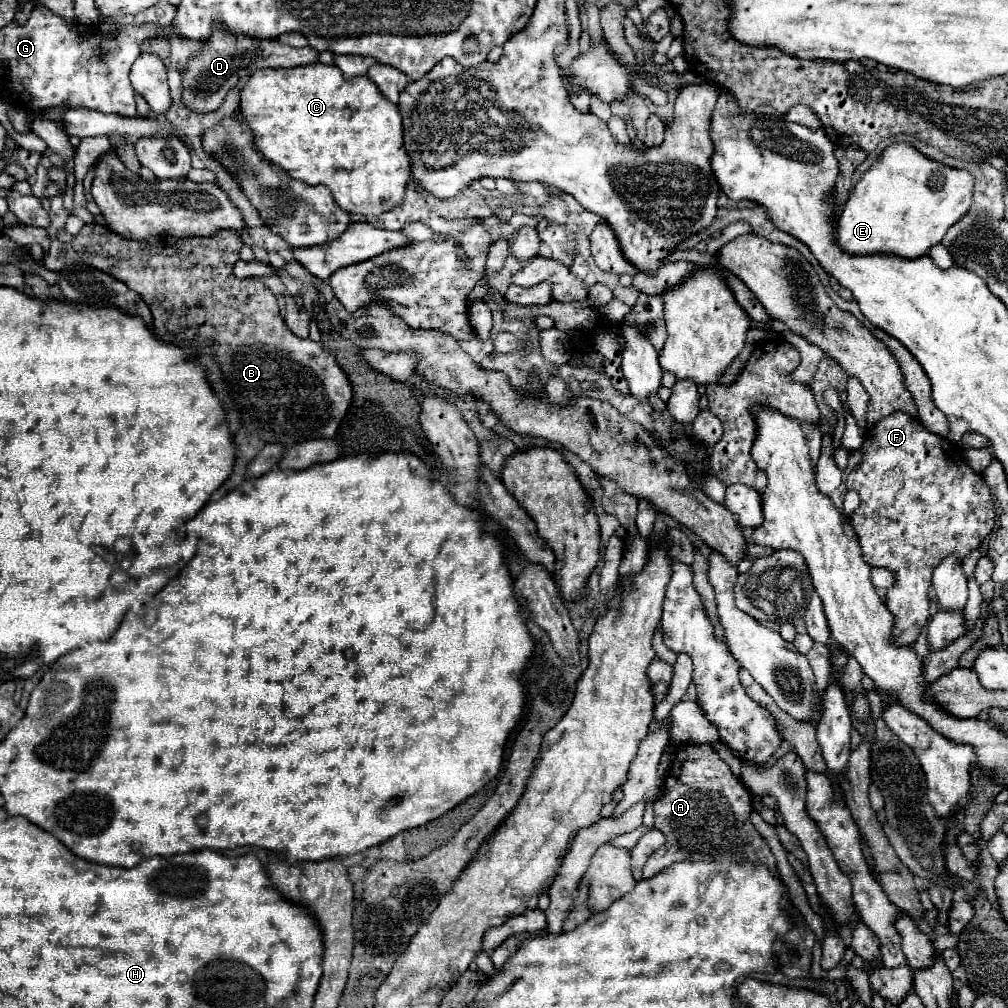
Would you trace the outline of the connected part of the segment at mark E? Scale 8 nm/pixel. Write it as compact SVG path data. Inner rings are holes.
M892 144L852 188L836 226L838 246L852 256L894 254L906 260L920 258L968 212L972 184L970 172L928 160L910 144Z

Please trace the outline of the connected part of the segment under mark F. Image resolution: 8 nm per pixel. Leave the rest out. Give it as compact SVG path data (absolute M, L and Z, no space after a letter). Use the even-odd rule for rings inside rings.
M896 410L894 414L890 414L890 416L886 416L886 418L882 418L880 422L876 422L870 430L866 430L866 438L864 438L864 444L862 444L862 460L860 460L860 464L854 468L854 472L850 472L848 474L848 478L846 478L846 488L848 490L854 490L854 492L858 492L858 496L860 496L860 506L850 514L850 524L852 524L852 528L854 528L854 532L858 534L858 540L860 540L860 546L862 546L862 554L864 554L864 562L868 562L870 566L884 566L884 568L888 568L892 574L894 574L894 586L890 586L888 590L886 590L886 606L888 606L888 610L894 614L894 640L900 644L900 646L912 646L914 642L916 642L916 638L918 638L918 634L920 634L920 630L922 630L922 626L926 626L928 624L928 620L930 620L930 612L928 612L928 588L930 588L930 584L932 584L932 572L934 572L934 568L948 556L948 554L954 554L958 560L964 560L972 550L976 550L980 544L982 544L982 540L992 532L992 528L994 528L994 518L996 518L996 514L994 514L994 500L992 500L992 494L990 494L990 488L986 486L986 482L984 482L984 478L980 476L980 474L974 474L974 470L970 470L970 466L966 464L966 458L964 458L964 462L960 462L958 458L956 458L956 454L952 452L952 448L954 448L954 444L948 444L948 442L944 442L944 438L940 438L938 434L932 434L932 432L928 432L928 430L924 430L912 416L908 416L908 414L904 414L904 412L900 412L900 410Z

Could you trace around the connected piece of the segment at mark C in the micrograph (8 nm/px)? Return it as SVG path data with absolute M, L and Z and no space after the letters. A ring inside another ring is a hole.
M320 62L298 68L256 70L240 90L238 112L244 124L252 128L254 144L264 158L270 158L290 176L306 184L326 186L342 210L362 216L380 216L402 202L406 184L410 182L410 160L402 148L400 110L394 102L382 98L368 76L344 80L338 66Z

